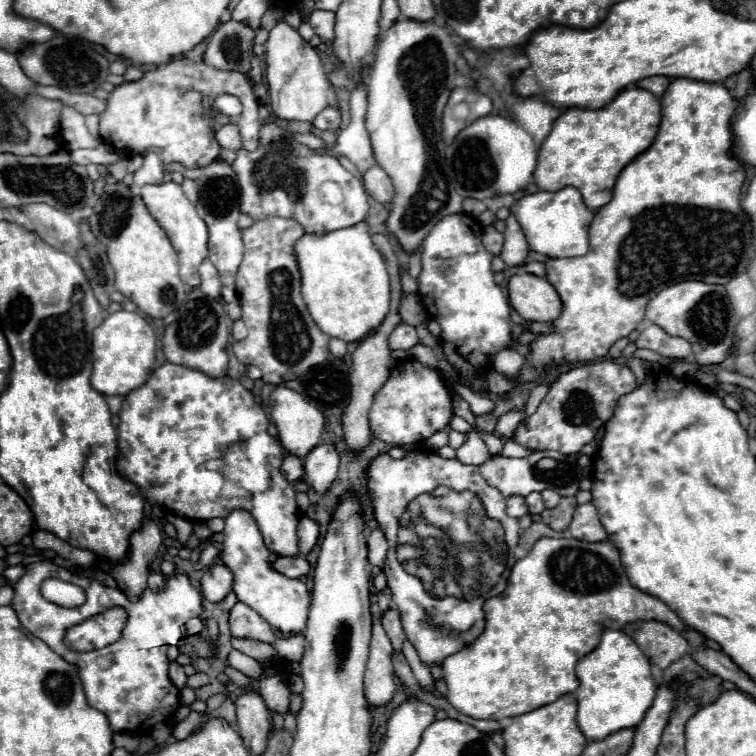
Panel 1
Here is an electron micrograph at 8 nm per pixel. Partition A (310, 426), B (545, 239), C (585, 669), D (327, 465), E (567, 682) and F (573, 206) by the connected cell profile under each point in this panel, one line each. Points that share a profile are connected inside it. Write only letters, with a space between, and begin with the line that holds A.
A
B F
C
D
E

